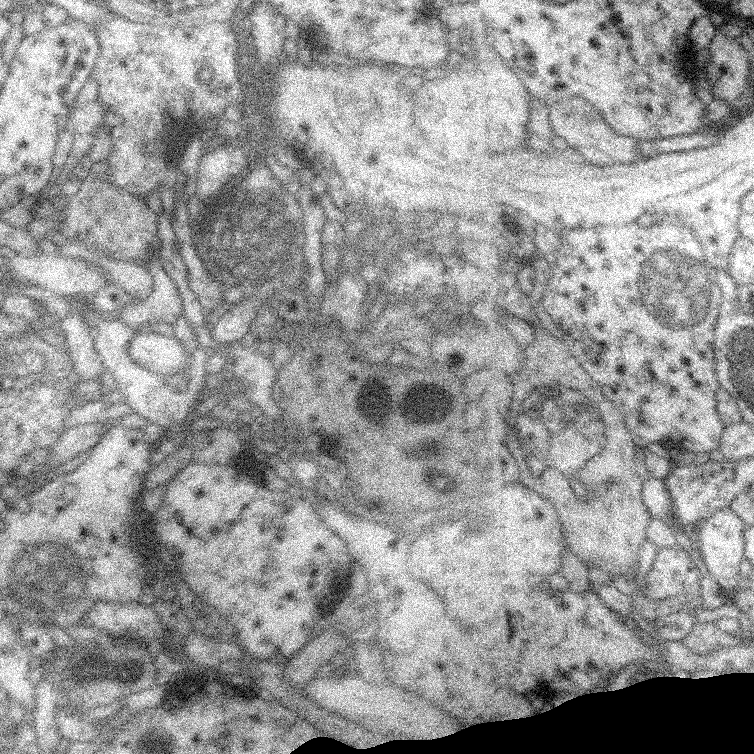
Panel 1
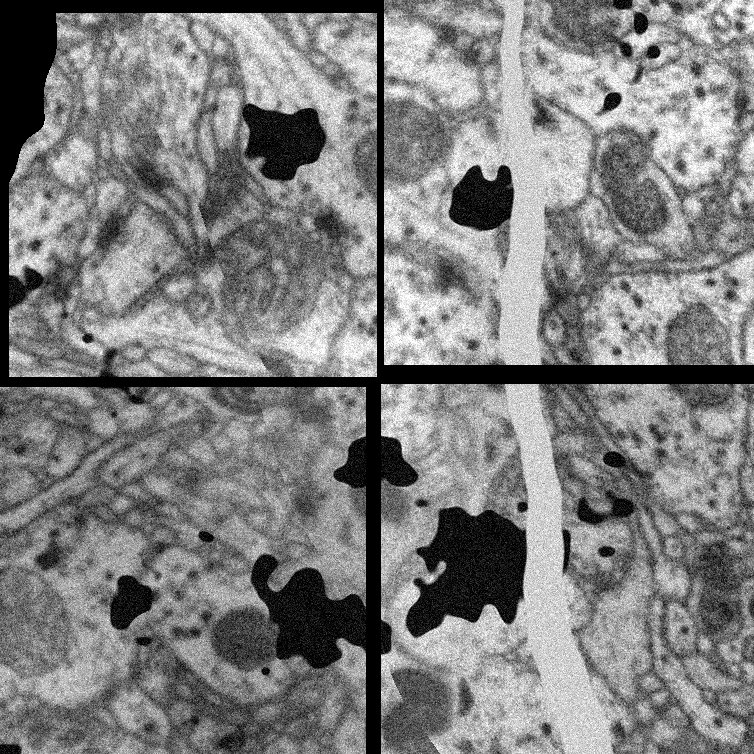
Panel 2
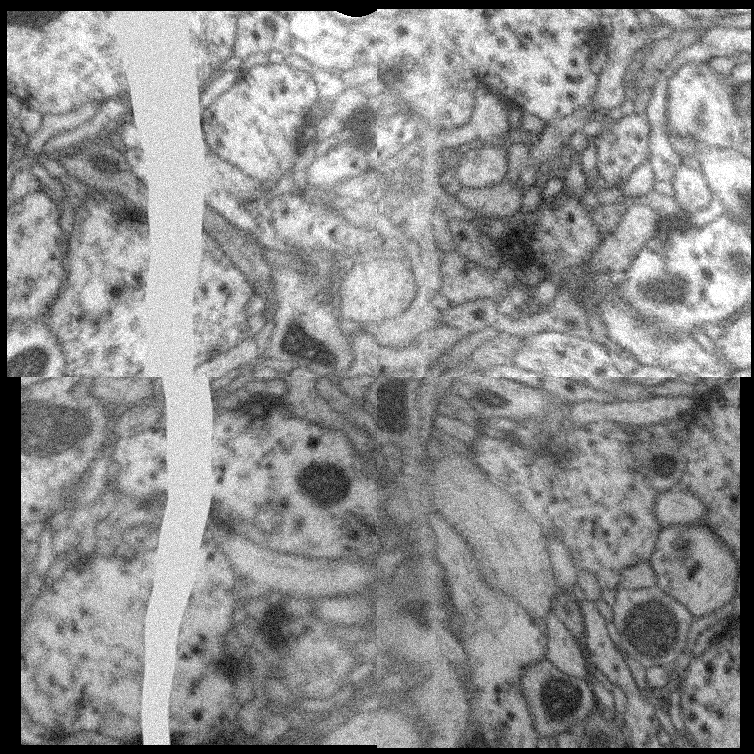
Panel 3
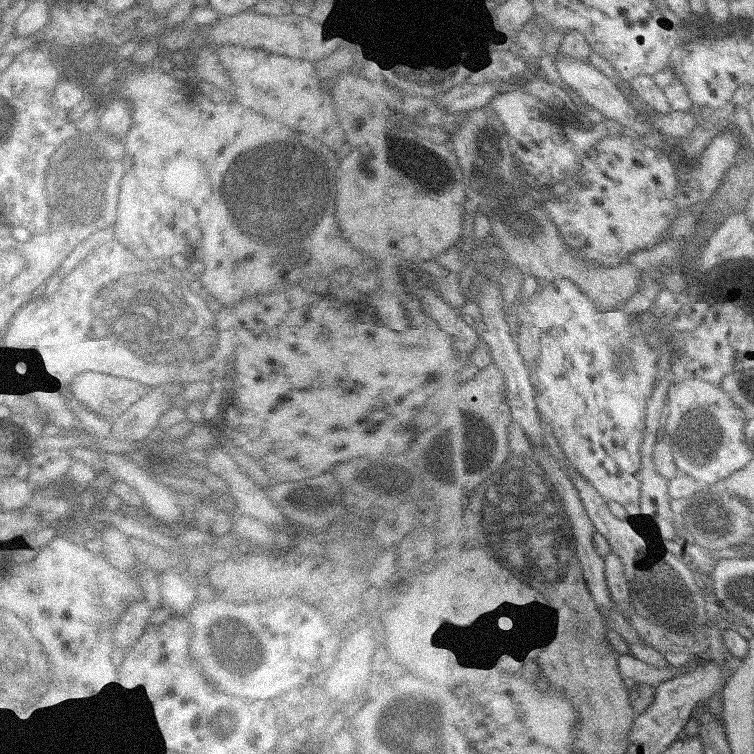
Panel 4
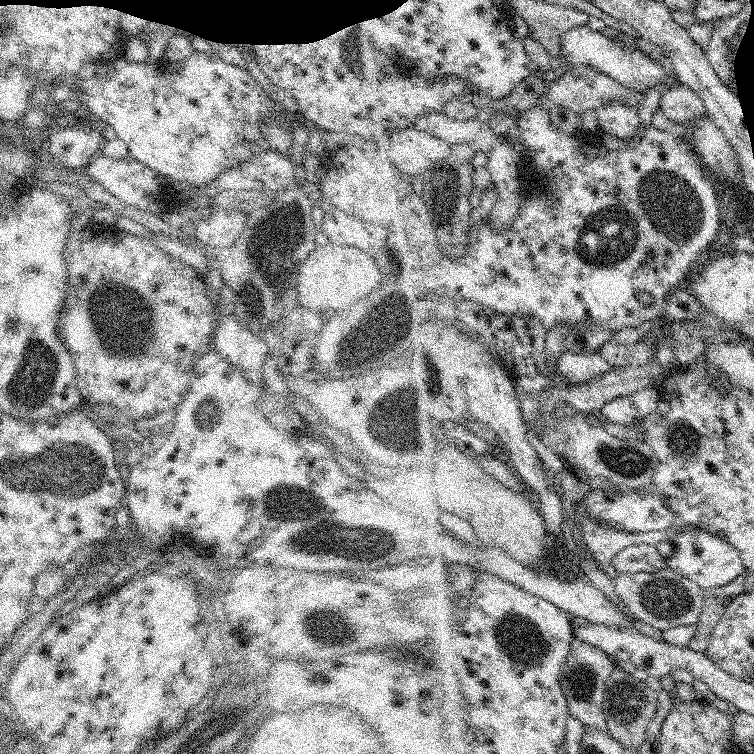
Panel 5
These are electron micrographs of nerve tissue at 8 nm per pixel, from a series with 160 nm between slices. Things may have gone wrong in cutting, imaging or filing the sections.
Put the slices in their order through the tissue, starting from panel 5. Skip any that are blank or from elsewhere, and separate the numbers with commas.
5, 3, 1, 2, 4

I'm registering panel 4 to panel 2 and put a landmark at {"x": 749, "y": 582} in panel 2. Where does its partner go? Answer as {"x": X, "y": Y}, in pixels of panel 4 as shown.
{"x": 681, "y": 566}

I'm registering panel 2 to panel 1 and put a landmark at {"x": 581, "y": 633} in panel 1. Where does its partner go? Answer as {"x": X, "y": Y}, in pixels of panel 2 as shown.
{"x": 532, "y": 710}

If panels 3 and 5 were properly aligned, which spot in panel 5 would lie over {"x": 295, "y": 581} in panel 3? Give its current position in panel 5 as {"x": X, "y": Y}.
{"x": 266, "y": 577}

